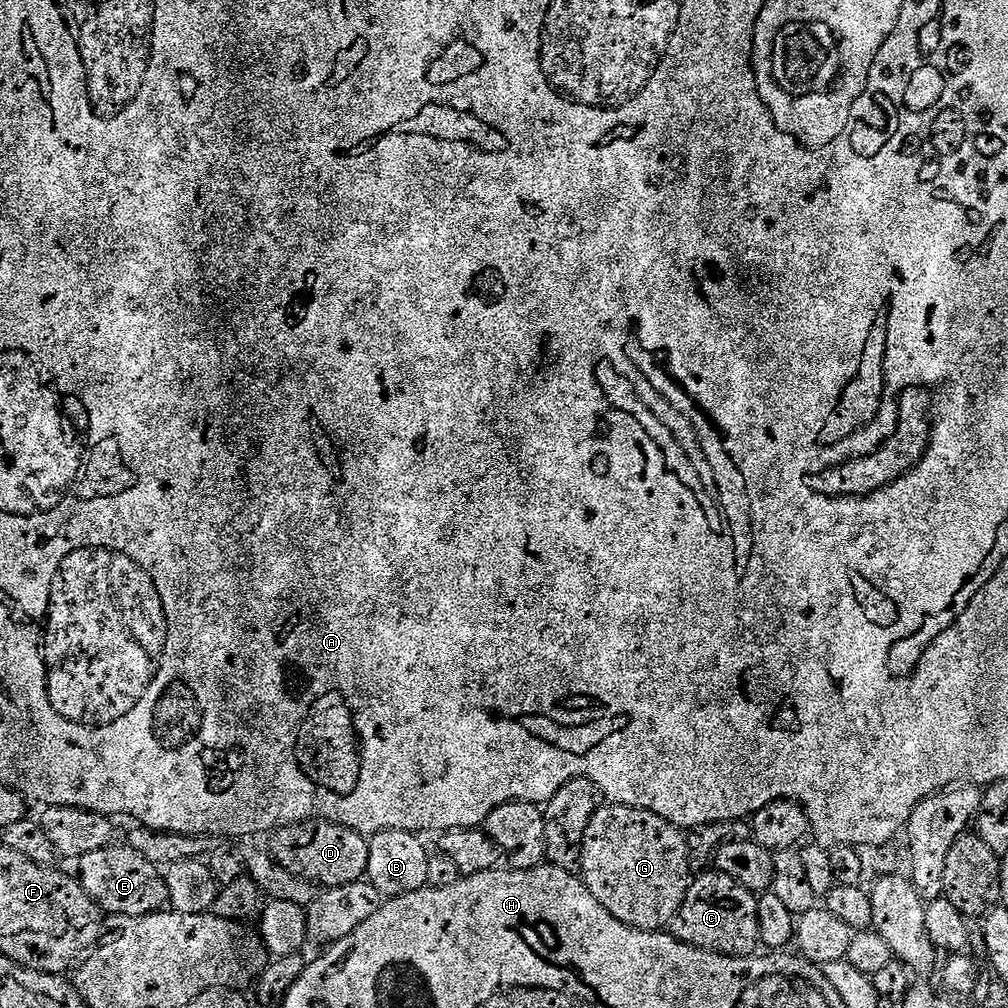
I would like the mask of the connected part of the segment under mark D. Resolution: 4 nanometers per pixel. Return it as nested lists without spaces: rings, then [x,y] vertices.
[[[326,820],[285,824],[271,833],[270,840],[270,855],[278,866],[321,889],[359,884],[367,877],[368,840],[340,824],[330,824]]]

